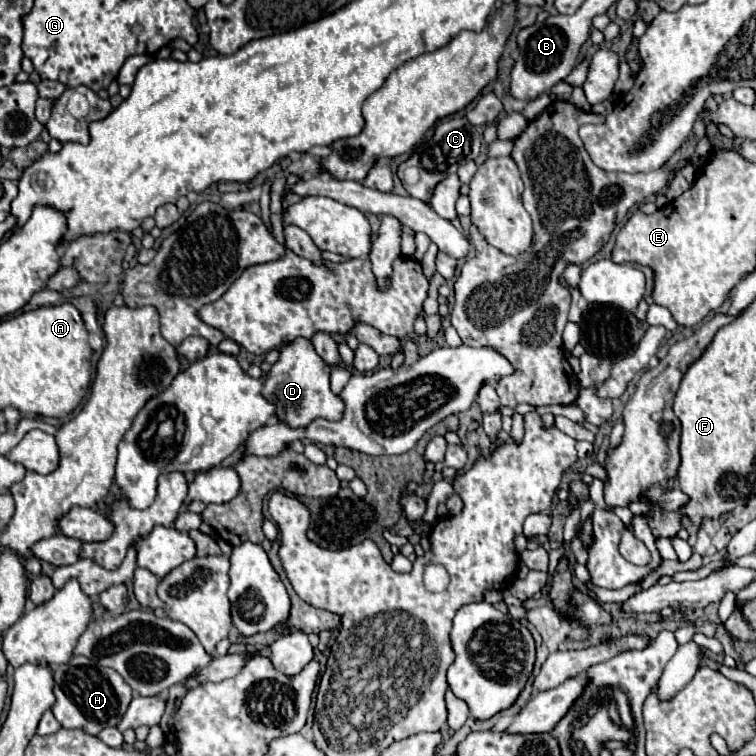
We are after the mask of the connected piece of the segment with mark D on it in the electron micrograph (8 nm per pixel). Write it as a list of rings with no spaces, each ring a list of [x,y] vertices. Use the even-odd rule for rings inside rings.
[[[296,338],[280,350],[280,358],[272,364],[264,380],[262,396],[276,406],[276,418],[284,420],[290,428],[306,428],[312,420],[340,420],[344,402],[330,390],[330,366],[316,354],[310,340]]]

